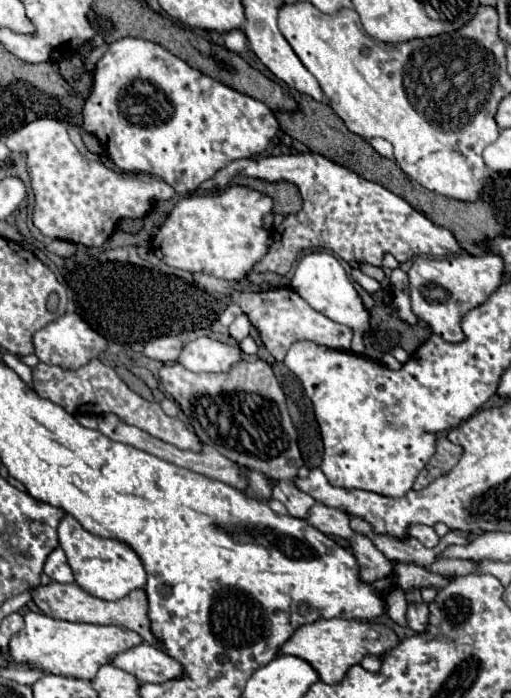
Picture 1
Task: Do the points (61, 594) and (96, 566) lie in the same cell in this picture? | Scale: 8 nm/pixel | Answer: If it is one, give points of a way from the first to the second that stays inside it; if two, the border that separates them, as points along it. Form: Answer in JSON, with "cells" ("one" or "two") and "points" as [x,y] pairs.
{"cells":"two","points":[[74,582],[80,585],[87,593],[93,595],[93,597],[99,597],[99,599],[104,599],[105,601],[118,601],[135,589],[145,588]]}

